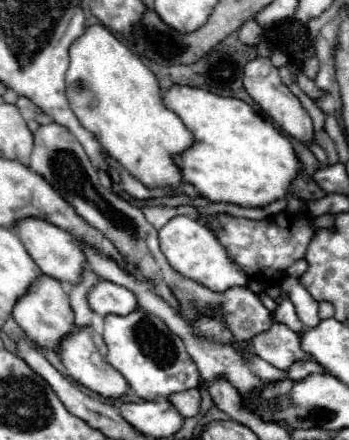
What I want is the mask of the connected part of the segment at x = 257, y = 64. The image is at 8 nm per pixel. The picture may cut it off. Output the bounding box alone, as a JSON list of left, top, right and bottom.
[244,58,314,142]

